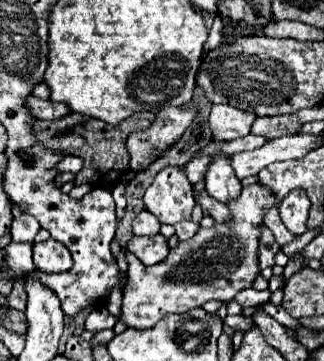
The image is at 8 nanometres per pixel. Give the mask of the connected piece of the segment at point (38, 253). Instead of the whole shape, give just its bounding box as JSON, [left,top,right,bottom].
[33,238,73,272]

